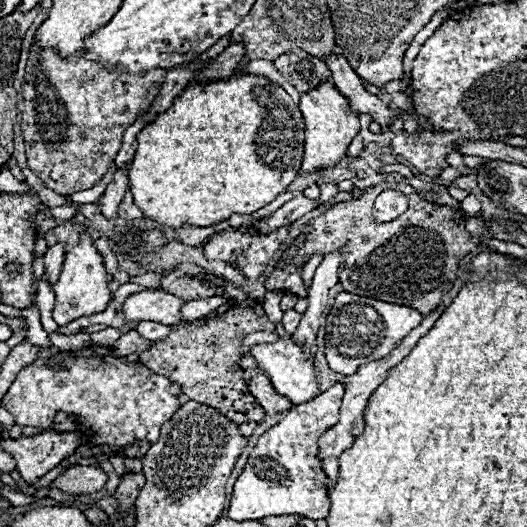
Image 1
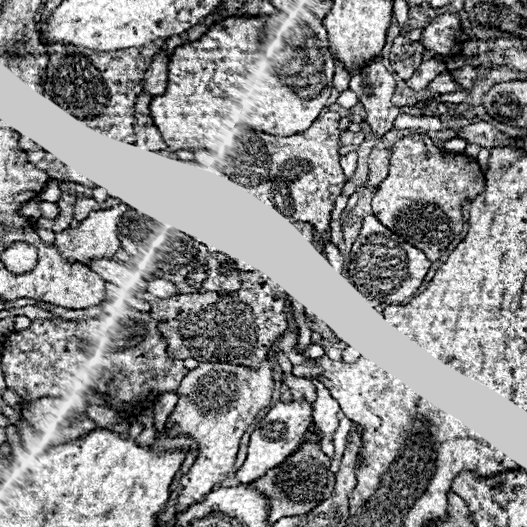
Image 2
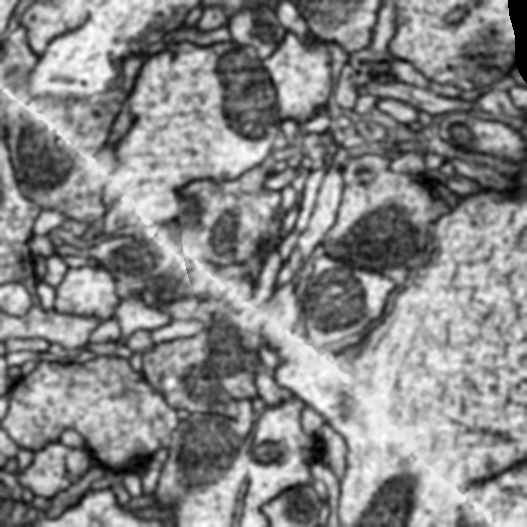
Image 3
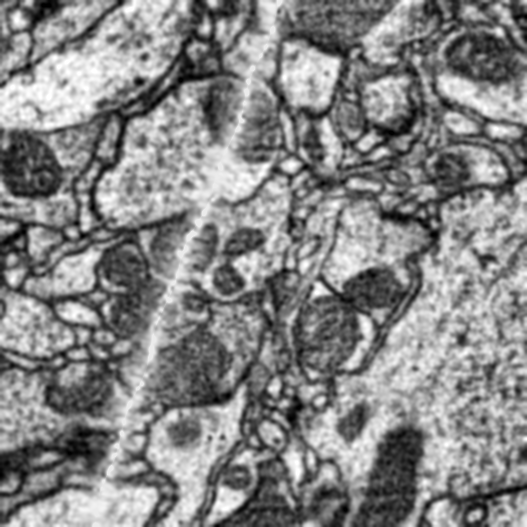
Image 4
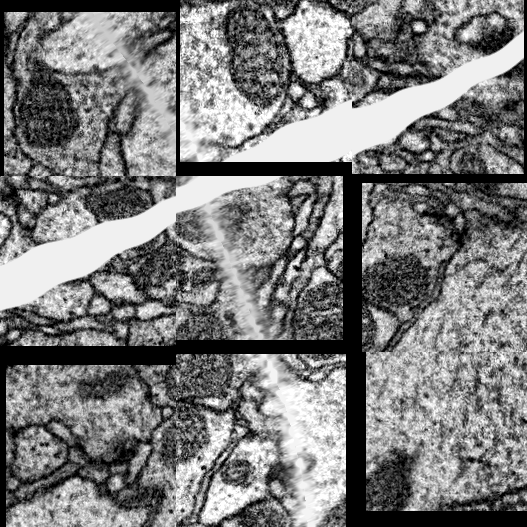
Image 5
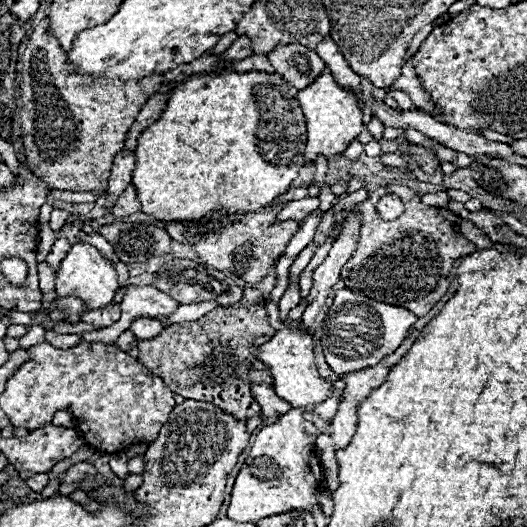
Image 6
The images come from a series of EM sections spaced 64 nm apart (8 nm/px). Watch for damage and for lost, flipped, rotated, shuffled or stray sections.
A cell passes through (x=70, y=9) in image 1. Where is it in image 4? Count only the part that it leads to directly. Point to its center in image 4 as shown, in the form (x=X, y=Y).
(x=63, y=19)

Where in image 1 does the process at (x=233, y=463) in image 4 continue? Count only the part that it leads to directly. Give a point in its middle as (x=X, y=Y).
(x=285, y=475)

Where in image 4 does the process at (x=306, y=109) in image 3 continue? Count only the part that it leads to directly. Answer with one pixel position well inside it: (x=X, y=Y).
(x=309, y=75)

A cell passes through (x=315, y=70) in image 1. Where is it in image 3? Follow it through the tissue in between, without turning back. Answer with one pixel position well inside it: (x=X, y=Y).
(x=260, y=30)

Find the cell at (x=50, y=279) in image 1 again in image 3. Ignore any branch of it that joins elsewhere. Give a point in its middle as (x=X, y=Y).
(x=56, y=267)

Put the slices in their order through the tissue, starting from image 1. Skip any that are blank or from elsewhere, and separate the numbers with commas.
1, 6, 3, 5, 2, 4

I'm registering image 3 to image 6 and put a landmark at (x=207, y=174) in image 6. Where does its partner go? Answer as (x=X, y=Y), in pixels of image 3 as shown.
(x=180, y=154)

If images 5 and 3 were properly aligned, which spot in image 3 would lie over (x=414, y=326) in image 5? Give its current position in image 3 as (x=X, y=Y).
(x=405, y=291)

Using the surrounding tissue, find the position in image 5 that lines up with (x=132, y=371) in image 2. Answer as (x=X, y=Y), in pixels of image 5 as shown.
(x=110, y=417)

